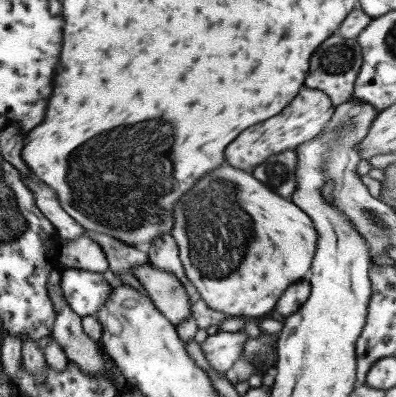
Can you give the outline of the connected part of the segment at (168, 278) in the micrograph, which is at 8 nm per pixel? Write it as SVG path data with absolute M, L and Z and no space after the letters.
M149 262L132 270L144 289L143 293L175 328L191 315L183 286L175 276L152 268Z

